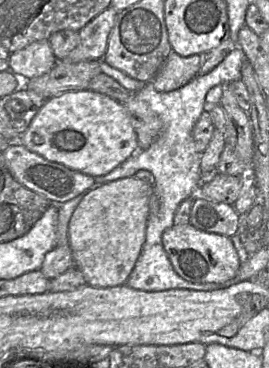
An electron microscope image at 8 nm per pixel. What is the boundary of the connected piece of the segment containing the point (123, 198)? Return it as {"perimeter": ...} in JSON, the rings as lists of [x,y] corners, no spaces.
{"perimeter":[[[125,177],[99,185],[80,201],[69,222],[69,246],[74,266],[82,272],[88,285],[106,288],[126,283],[145,241],[149,200],[152,193],[153,185],[151,183],[135,177]]]}

